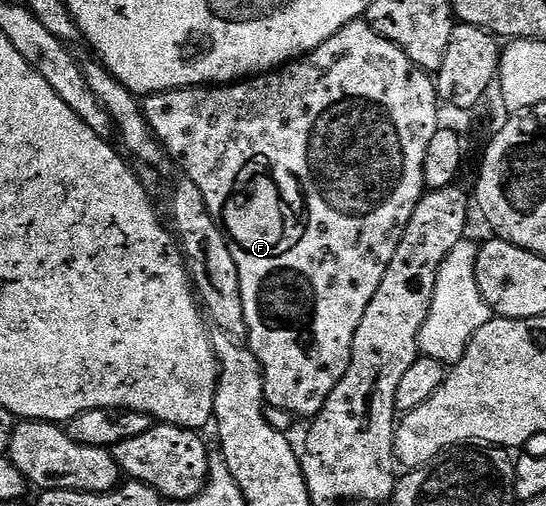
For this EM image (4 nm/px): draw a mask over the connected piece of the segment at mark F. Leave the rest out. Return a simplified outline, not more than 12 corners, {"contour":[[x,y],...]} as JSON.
{"contour":[[349,22],[147,94],[319,414],[426,190],[438,87]]}

